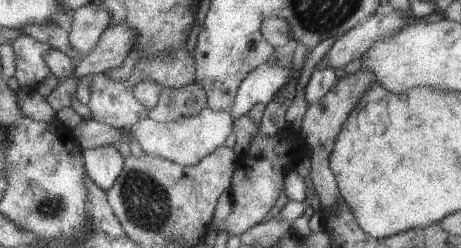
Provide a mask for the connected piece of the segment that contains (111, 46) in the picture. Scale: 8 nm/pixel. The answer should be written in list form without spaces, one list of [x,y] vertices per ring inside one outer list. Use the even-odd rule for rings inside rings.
[[[118,25],[102,31],[94,51],[84,57],[84,61],[78,61],[74,69],[74,77],[86,77],[86,75],[104,75],[108,69],[120,67],[124,57],[134,49],[138,41],[136,31],[130,31],[130,27]]]

